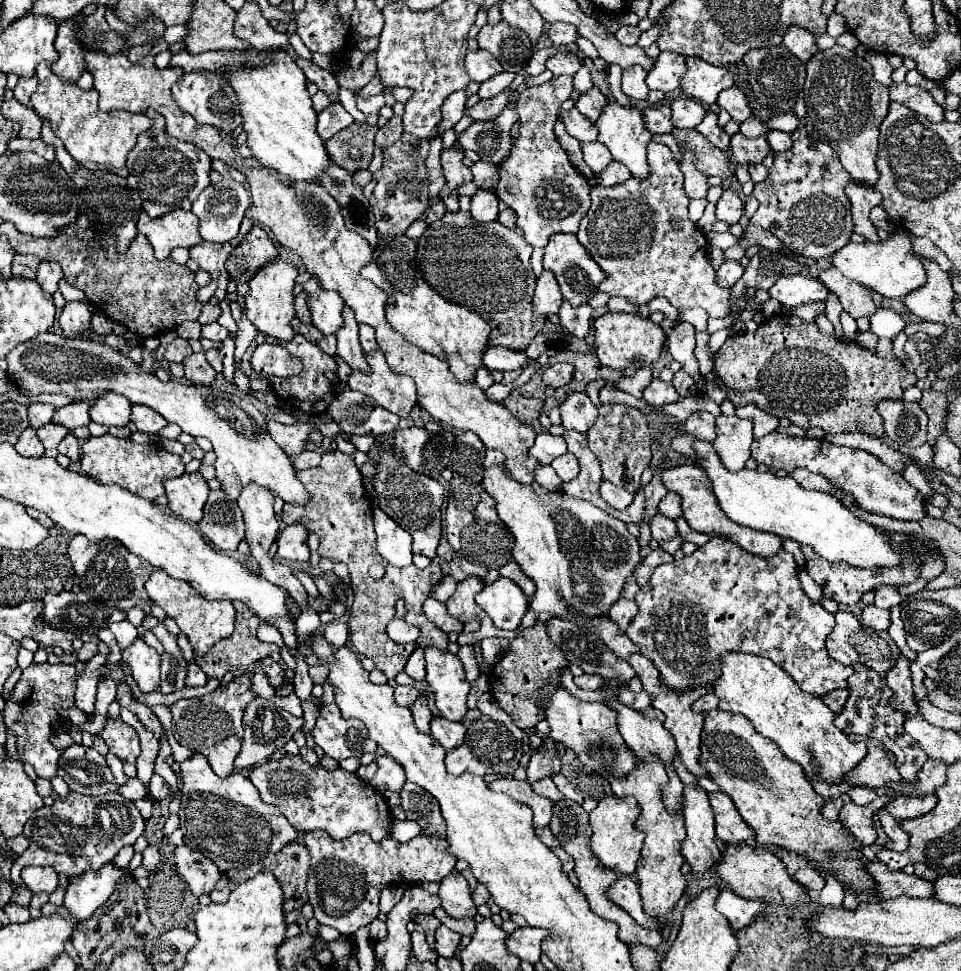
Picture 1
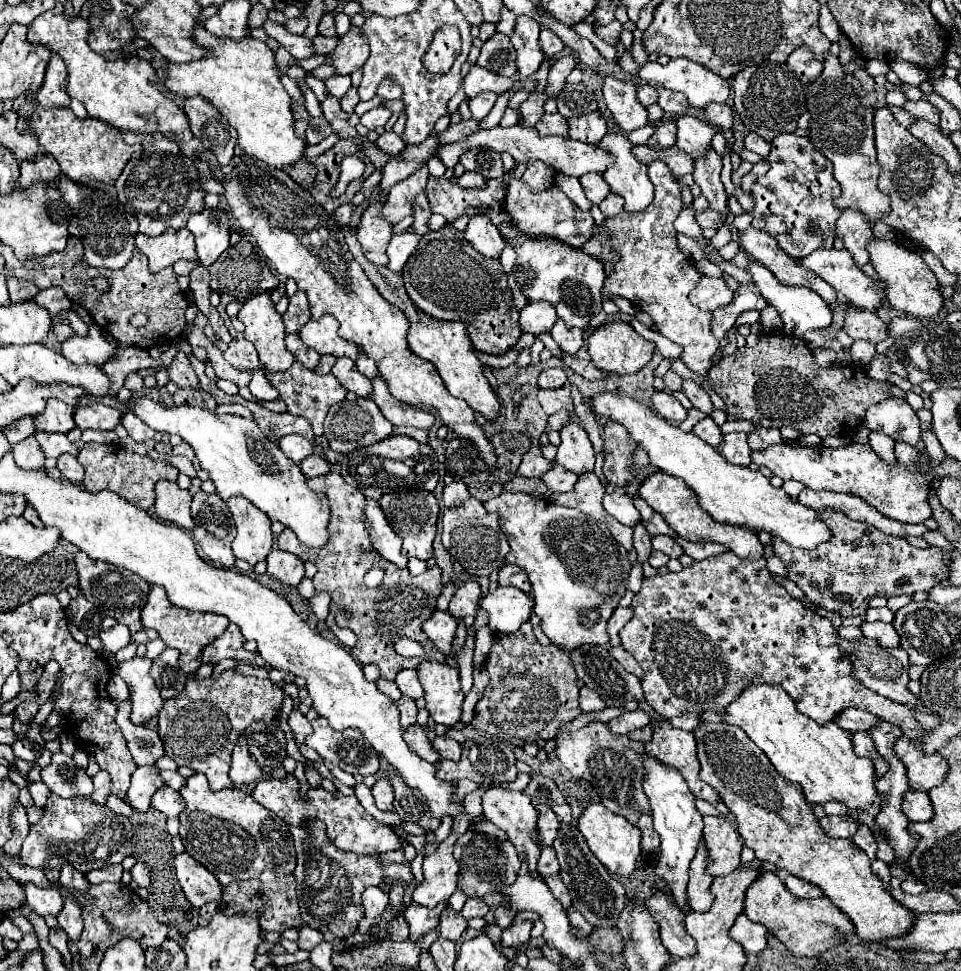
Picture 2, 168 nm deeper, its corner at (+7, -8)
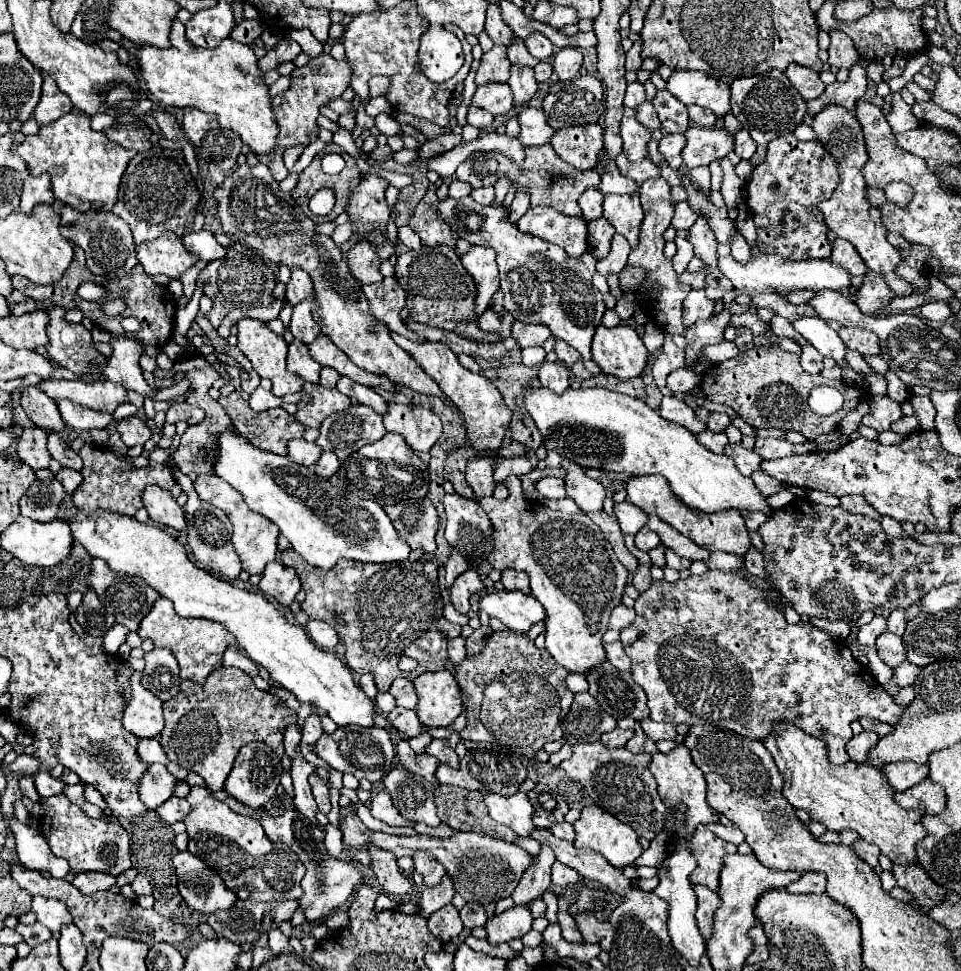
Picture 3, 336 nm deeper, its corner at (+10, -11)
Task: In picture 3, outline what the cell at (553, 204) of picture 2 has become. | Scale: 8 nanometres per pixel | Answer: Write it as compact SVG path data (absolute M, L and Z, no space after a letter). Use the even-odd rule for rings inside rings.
M532 207L518 221L520 231L562 247L568 257L580 257L588 251L586 221L562 215L552 207Z

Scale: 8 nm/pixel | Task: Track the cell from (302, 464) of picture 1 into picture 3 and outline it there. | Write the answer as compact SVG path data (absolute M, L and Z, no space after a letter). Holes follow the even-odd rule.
M322 453L320 461L314 465L314 471L316 471L316 475L328 479L338 471L338 467L340 467L340 463L338 463L338 457L334 453Z

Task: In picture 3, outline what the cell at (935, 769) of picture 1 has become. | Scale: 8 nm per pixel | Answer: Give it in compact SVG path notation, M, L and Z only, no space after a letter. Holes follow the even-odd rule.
M860 839L860 841L856 841L856 845L854 845L852 849L854 849L854 853L856 853L862 861L866 861L870 867L876 867L876 865L878 865L878 855L880 855L880 849L878 849L876 845L866 843L864 839Z

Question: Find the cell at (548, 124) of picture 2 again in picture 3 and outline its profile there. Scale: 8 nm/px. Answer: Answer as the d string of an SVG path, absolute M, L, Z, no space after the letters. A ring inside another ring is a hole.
M524 107L522 113L518 115L518 125L520 125L520 143L524 147L538 147L550 141L554 135L554 129L546 125L546 117L542 109L534 107Z

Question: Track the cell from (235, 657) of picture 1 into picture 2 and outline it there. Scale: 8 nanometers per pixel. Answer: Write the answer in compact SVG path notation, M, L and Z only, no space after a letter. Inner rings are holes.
M229 624L227 630L223 632L221 638L217 638L213 644L207 646L207 650L203 650L203 664L217 664L221 660L235 660L235 662L245 662L245 664L253 664L257 660L259 654L255 652L247 652L243 648L245 638L239 630L237 624Z

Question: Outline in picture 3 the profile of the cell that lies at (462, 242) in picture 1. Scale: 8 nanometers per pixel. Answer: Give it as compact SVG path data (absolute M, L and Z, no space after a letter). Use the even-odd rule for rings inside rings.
M422 247L420 251L406 251L398 255L396 279L406 291L406 309L412 321L452 331L464 339L478 343L498 343L502 337L498 333L484 333L478 327L478 317L474 311L476 287L472 277L468 277L462 267L460 255L452 247Z

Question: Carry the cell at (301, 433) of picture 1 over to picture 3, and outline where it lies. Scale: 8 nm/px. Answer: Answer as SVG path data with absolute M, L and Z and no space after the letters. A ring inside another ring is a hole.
M292 439L288 443L288 457L304 467L314 465L322 455L322 449L316 443L308 443L304 439Z

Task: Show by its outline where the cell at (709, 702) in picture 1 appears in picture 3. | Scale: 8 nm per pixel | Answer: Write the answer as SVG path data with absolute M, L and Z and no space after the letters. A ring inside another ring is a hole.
M642 719L640 721L640 727L642 731L654 741L662 741L662 739L676 739L676 727L674 725L668 725L668 723L656 723L652 719Z

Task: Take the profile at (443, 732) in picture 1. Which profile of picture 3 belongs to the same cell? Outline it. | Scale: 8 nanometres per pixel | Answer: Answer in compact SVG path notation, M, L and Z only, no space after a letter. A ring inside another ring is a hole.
M434 739L428 747L426 747L426 753L436 757L440 763L444 765L450 765L452 769L458 767L458 755L454 753L454 749L444 741L444 739Z

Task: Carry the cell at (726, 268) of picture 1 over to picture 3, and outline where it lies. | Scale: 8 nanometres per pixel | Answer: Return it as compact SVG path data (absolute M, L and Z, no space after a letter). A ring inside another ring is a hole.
M692 289L684 299L684 325L690 327L698 319L708 319L714 311L714 301L708 301L702 289Z

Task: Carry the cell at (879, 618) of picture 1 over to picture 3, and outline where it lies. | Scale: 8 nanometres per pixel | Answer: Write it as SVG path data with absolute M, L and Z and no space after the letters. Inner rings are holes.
M886 631L878 637L876 647L878 647L880 659L892 669L896 669L898 665L902 665L906 661L906 647L902 645L902 637L898 637L890 631Z

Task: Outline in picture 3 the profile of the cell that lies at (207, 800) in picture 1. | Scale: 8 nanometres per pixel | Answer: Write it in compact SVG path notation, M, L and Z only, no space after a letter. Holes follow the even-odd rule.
M192 787L188 803L192 805L190 815L184 819L190 837L188 851L204 859L210 869L216 869L238 899L282 901L302 897L300 881L306 871L304 865L290 849L268 841L262 825L256 819L232 813L228 805L214 799L204 787Z

